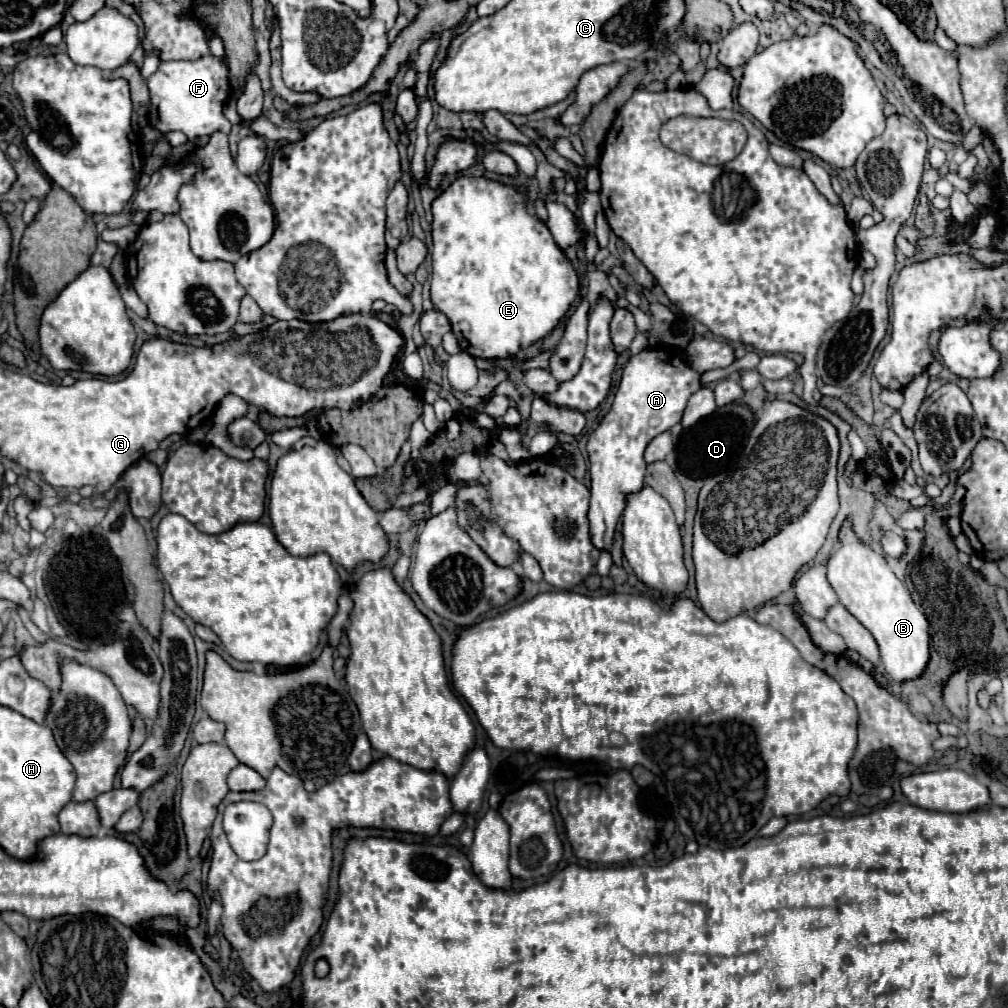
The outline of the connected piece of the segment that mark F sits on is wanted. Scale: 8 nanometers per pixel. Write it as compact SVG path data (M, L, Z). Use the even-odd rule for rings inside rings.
M214 55L198 61L166 61L148 79L150 89L150 125L158 131L182 131L188 139L212 135L216 131L228 133L230 121L224 117L222 107L228 99L228 67Z

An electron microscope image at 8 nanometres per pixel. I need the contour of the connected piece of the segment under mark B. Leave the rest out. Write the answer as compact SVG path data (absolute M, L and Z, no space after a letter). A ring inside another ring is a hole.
M844 519L840 531L838 531L838 543L840 547L836 547L826 563L826 577L828 583L832 585L832 589L836 591L840 603L874 635L874 639L880 645L880 659L884 669L888 671L888 675L894 681L906 681L906 679L916 679L922 675L930 653L928 653L928 641L930 641L930 633L928 633L928 621L924 617L924 613L914 605L908 589L902 585L902 581L894 575L894 571L890 569L886 557L882 553L876 553L870 545L866 545L856 531L852 529L854 523L852 519Z

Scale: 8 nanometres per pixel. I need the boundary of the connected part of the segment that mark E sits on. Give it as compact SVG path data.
M458 177L454 179L434 201L432 201L432 272L430 278L430 298L434 307L438 311L442 311L450 325L452 331L462 347L464 353L472 355L472 357L480 357L480 359L488 359L488 361L496 361L496 359L512 359L516 357L516 353L520 349L526 349L542 339L546 339L554 327L560 323L560 319L568 313L572 301L578 295L578 275L572 267L572 263L566 259L564 251L558 249L558 245L554 243L548 227L544 221L540 221L536 215L532 215L528 211L528 193L522 191L518 185L510 185L510 183L502 183L498 179L490 179L490 177Z

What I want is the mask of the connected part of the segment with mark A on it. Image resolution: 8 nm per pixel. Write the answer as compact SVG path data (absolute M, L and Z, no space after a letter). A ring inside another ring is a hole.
M644 349L638 355L632 355L626 363L614 405L588 439L592 477L588 523L596 549L612 551L616 525L628 503L628 495L634 495L644 487L646 463L642 453L646 445L656 435L680 423L682 409L700 387L700 373L694 373L682 357L664 349Z

